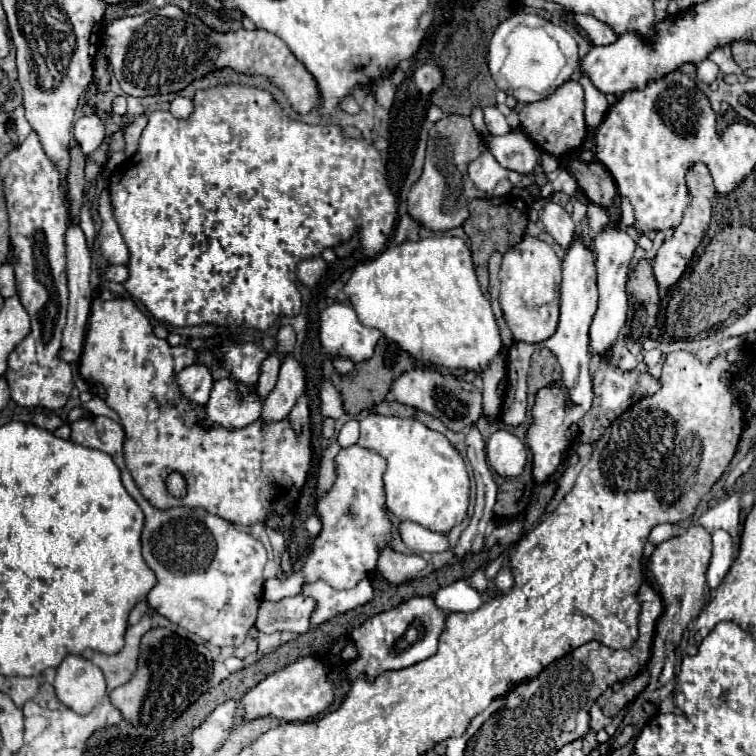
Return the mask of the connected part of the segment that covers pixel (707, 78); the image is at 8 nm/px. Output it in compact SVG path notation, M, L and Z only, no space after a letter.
M704 60L697 66L697 76L705 82L705 84L711 84L719 74L719 66L711 60Z

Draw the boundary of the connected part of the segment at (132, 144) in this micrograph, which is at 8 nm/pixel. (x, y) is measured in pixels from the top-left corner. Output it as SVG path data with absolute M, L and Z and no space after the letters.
M139 116L135 118L127 128L125 128L125 154L133 156L139 148L139 138L143 128L147 126L147 116Z

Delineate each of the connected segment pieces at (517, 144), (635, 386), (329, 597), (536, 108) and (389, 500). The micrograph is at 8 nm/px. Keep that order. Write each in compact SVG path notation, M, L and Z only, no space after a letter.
M509 132L503 136L489 136L487 150L507 170L531 174L539 162L539 150L523 132Z
M609 354L603 356L593 356L591 364L593 372L593 390L595 390L595 400L591 410L581 418L579 422L579 440L581 444L593 444L597 442L603 432L611 426L615 418L619 418L631 404L641 400L643 396L653 396L659 390L659 378L651 376L647 370L621 370L617 364L609 362Z
M367 578L361 580L351 590L335 590L325 580L305 582L301 588L301 594L315 600L315 610L311 614L313 626L323 624L325 620L329 620L337 614L343 614L347 610L353 610L353 608L363 606L369 600L373 600L373 588Z
M569 80L555 92L555 96L549 96L547 100L539 100L539 104L525 104L519 108L519 120L523 130L535 144L553 156L561 156L569 148L577 148L583 142L585 136L585 118L583 118L583 88L579 82Z
M365 416L357 444L379 452L387 460L383 476L387 510L399 520L411 520L431 532L447 534L467 516L471 480L459 452L449 440L413 418Z

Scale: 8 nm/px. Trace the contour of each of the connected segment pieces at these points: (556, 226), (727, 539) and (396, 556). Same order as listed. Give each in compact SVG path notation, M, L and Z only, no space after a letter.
M549 202L549 204L543 208L541 222L545 224L545 230L555 238L555 242L557 242L563 250L567 250L567 248L571 246L571 242L575 240L575 236L577 236L577 226L575 226L575 222L571 220L571 216L569 216L559 204Z
M715 530L713 532L713 556L711 556L711 564L707 570L709 588L717 588L721 584L721 580L731 568L731 562L733 562L731 536L725 530Z
M389 546L381 550L377 560L377 570L389 584L403 584L415 578L425 568L425 560L421 556L405 556Z

